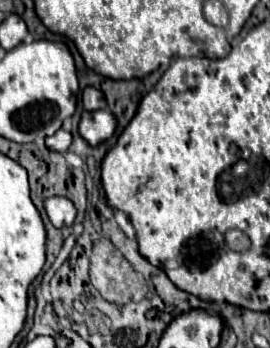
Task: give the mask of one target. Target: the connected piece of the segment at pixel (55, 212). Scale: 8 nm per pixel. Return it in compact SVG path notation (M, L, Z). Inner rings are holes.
M66 197L44 199L44 209L46 209L46 215L56 229L64 229L64 227L72 225L72 221L76 217L76 209L74 209L72 201L68 201Z

